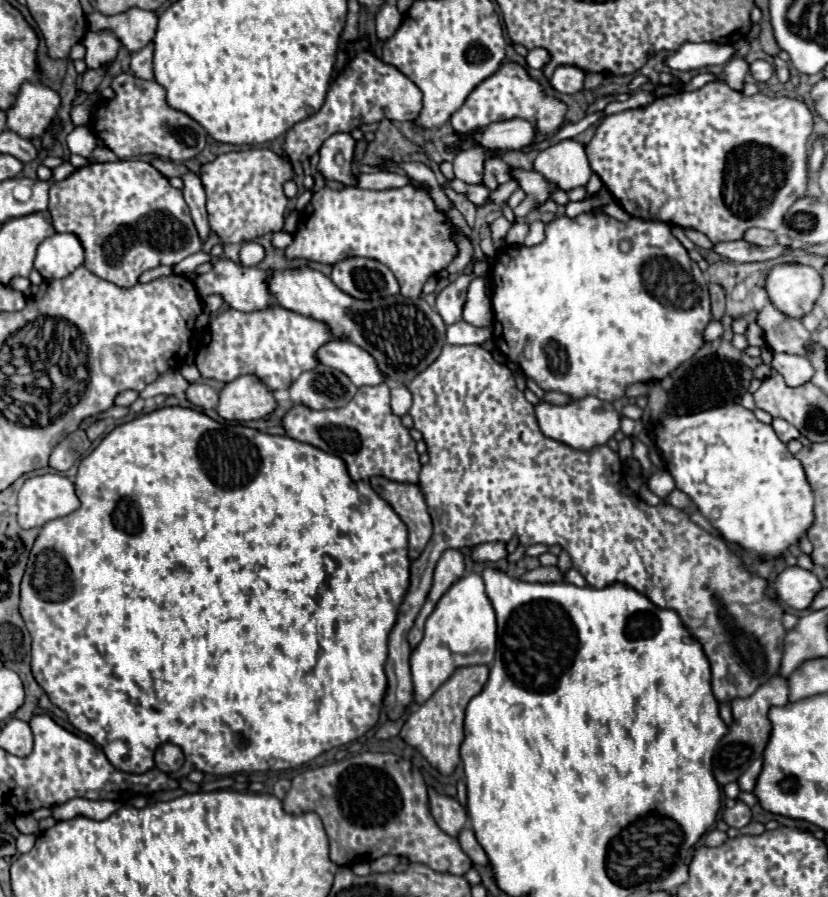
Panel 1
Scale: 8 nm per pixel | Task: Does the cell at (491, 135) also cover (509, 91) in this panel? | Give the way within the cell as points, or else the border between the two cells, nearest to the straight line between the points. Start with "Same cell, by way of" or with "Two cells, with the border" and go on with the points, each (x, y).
Two cells, with the border (474, 133), (494, 122), (521, 118), (536, 123), (536, 130), (541, 137)

